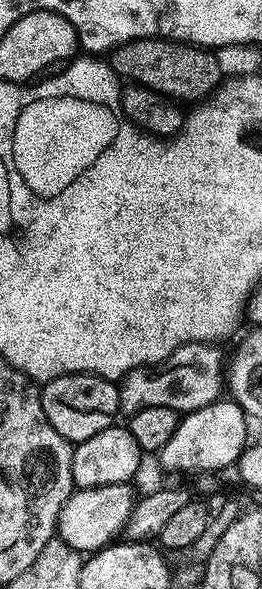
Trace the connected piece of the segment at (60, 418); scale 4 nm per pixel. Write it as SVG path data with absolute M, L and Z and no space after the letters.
M66 374L44 382L39 399L45 420L49 420L55 431L72 444L89 440L89 436L97 436L97 432L105 432L105 428L116 425L118 418L115 417L121 414L118 385L96 374Z

